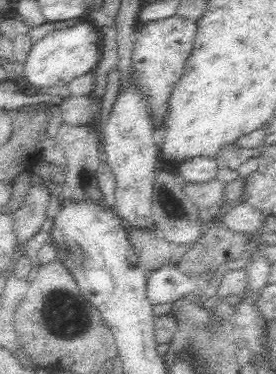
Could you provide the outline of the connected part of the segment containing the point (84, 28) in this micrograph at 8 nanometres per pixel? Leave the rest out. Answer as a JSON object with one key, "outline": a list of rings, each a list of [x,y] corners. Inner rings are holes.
{"outline":[[[85,19],[74,26],[55,30],[44,36],[28,53],[24,63],[26,79],[35,88],[53,86],[65,90],[72,80],[97,68],[101,50],[100,33],[93,23]]]}

